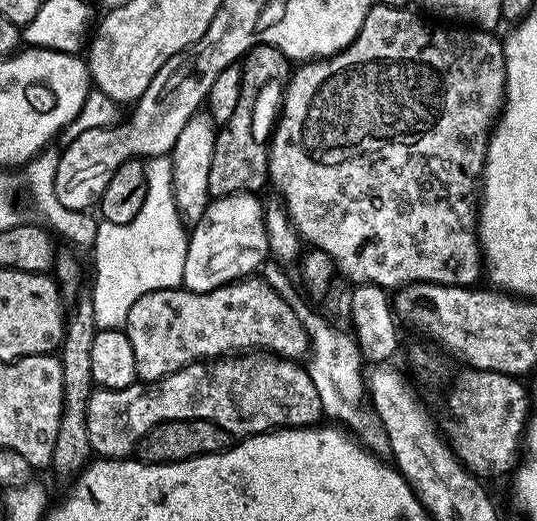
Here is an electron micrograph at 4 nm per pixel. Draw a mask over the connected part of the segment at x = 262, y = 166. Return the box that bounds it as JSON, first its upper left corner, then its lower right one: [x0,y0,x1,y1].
[207,46,291,199]

